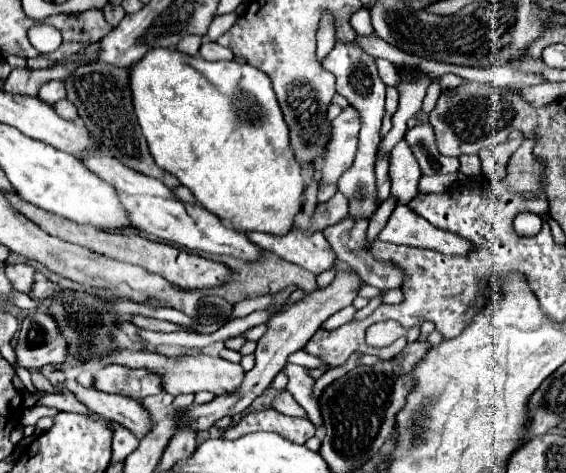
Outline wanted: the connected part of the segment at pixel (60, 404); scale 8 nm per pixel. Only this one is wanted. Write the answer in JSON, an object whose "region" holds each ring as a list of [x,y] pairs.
{"region":[[[44,394],[38,398],[36,404],[56,410],[66,410],[66,412],[88,412],[88,408],[72,394]]]}

